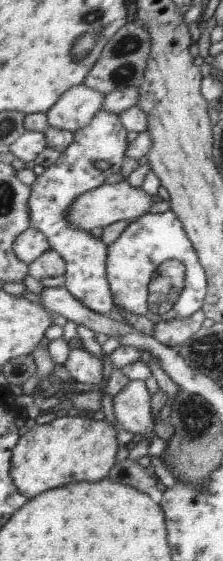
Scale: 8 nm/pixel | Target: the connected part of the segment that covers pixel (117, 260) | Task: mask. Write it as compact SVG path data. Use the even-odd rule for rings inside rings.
M172 211L147 213L134 218L120 236L107 246L106 273L113 303L126 309L132 315L142 315L154 323L187 318L202 309L207 292L207 277L198 254L184 231L182 222ZM175 258L185 267L185 283L179 298L170 311L163 314L152 313L148 309L148 286L153 271L164 261Z

